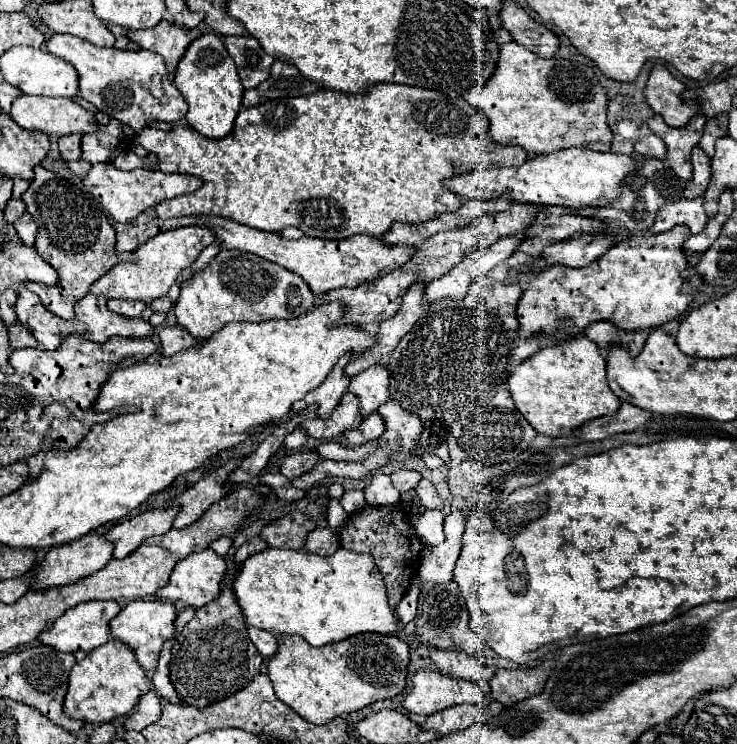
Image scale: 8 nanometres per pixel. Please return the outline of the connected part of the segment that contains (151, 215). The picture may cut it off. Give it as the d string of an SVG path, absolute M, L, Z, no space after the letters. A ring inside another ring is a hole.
M147 209L131 223L117 223L115 231L117 231L115 251L123 253L123 251L135 251L147 239L165 231L165 223L157 217L155 209Z

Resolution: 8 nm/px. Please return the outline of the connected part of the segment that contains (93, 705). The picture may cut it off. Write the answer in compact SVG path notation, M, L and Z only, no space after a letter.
M109 639L105 645L89 651L83 661L75 663L69 675L65 711L69 717L81 719L85 723L109 723L115 717L131 713L141 695L145 695L149 689L151 681L139 667L139 663L135 663L135 653L131 651L131 647L123 647L123 643Z

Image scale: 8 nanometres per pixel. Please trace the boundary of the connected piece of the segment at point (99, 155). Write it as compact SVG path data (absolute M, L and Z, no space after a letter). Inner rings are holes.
M109 121L107 127L99 127L93 135L83 135L81 143L81 159L95 163L109 163L115 159L123 149L129 147L131 139L135 137L131 127L125 127L119 121Z

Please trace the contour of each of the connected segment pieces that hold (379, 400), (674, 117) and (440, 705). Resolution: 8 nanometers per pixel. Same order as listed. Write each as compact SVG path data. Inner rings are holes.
M373 365L359 373L355 379L351 379L349 393L353 393L359 399L359 417L365 419L367 415L375 413L389 397L387 393L389 373L383 365Z
M655 65L645 87L645 99L653 107L653 113L661 115L667 125L683 127L699 113L695 105L687 105L683 101L681 93L685 89L687 87L677 81L663 65Z
M417 671L413 677L413 689L403 699L403 707L411 713L431 715L461 703L477 705L483 699L483 685L451 679L439 671Z

